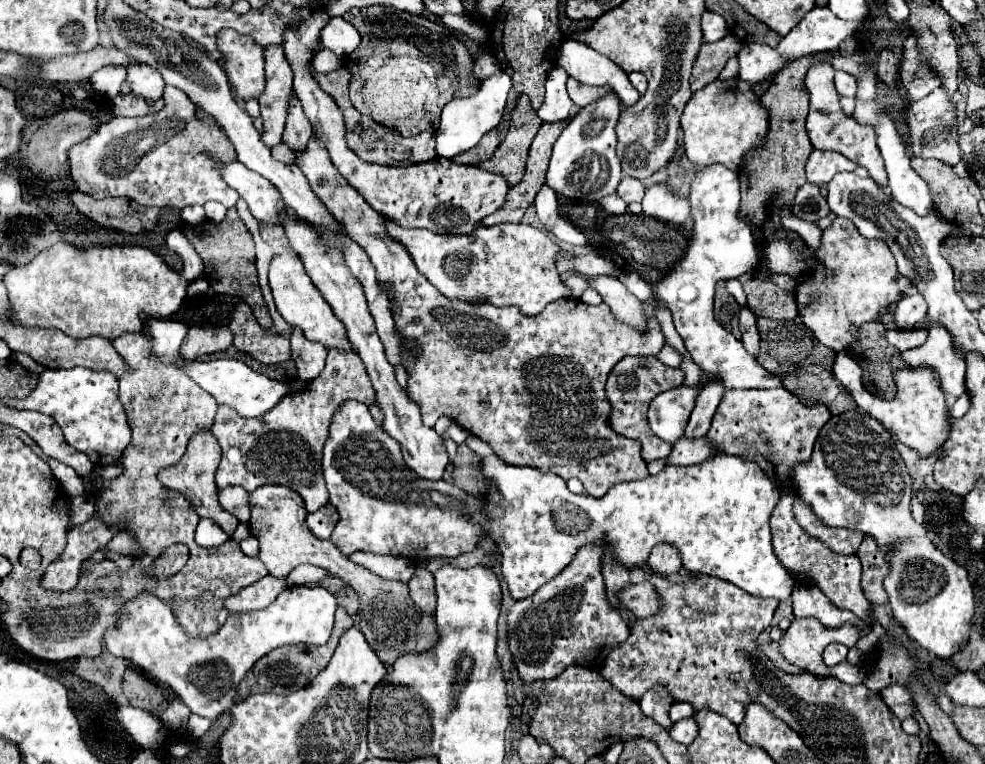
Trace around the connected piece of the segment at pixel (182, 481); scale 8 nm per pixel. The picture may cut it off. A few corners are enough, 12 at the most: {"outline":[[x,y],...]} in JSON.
{"outline":[[195,434],[161,482],[233,536],[237,518],[217,502],[221,448]]}

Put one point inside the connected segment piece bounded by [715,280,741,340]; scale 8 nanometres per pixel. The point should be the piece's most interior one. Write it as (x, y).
(726, 309)

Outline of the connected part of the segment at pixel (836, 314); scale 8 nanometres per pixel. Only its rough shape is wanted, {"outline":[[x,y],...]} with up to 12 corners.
{"outline":[[847,218],[803,252],[769,244],[771,272],[799,280],[799,316],[835,352],[911,282],[883,240]]}

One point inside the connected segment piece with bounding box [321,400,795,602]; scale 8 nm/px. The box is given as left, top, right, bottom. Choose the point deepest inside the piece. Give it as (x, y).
(716, 514)

